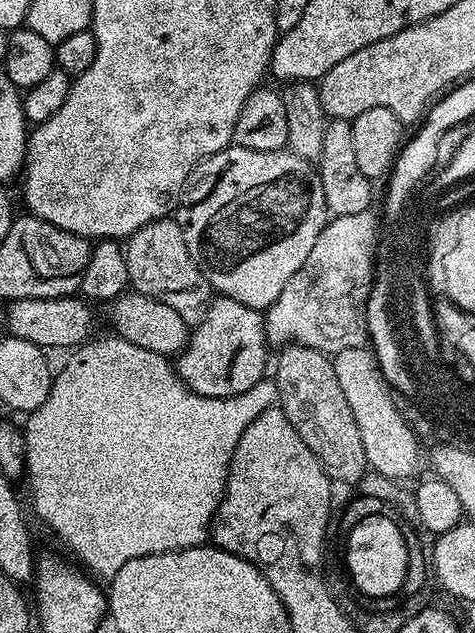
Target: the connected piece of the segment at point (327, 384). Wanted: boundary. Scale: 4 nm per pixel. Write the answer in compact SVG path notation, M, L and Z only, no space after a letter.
M297 344L285 345L279 352L281 352L280 359L276 362L276 374L274 373L279 409L284 411L286 420L290 420L294 432L302 436L306 448L314 452L318 464L333 483L359 483L360 477L369 469L366 448L362 448L362 435L358 433L358 424L354 424L354 412L350 412L350 404L346 404L346 396L342 396L342 388L338 388L332 358L314 348Z

